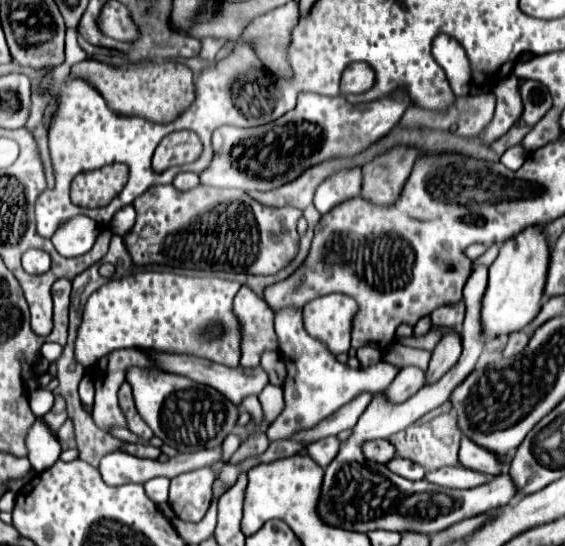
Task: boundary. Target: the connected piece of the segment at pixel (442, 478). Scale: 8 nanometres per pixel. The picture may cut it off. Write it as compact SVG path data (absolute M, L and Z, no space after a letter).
M451 466L451 468L427 472L425 478L431 484L439 484L443 488L475 488L475 486L481 486L485 482L483 474L479 474L475 470L461 468L461 466Z

